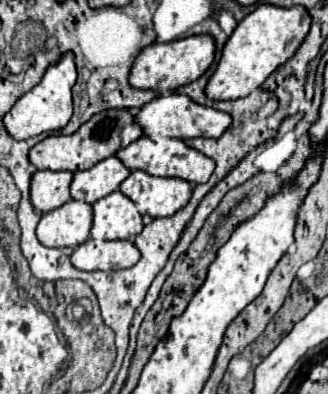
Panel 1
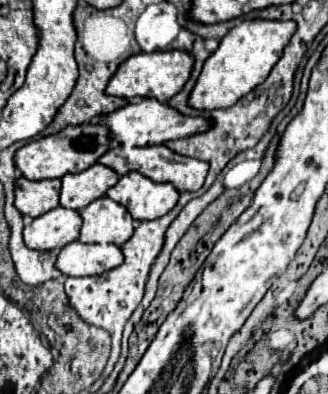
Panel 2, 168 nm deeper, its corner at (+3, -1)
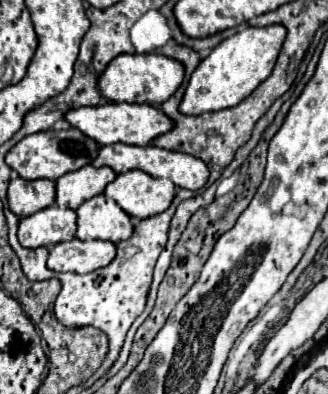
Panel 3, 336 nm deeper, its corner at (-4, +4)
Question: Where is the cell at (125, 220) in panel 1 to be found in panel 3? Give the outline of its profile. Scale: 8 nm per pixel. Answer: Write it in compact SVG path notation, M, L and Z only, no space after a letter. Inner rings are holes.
M104 194L86 200L78 210L78 230L80 240L110 240L114 244L128 240L134 232L130 216Z

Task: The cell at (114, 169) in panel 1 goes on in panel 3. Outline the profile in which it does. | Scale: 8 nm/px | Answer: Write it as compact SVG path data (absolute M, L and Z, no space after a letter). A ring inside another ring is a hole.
M92 164L68 172L56 180L56 204L60 208L76 210L86 200L104 194L106 186L116 178L116 172L108 166L96 168Z

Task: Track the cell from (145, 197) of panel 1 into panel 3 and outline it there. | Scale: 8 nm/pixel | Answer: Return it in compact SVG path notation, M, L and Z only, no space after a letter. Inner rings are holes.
M130 170L130 172L118 174L116 180L106 186L104 196L116 200L122 206L122 210L128 212L132 218L150 218L150 216L156 216L156 214L164 212L172 204L174 196L176 196L176 186L172 184L172 180L152 178L146 172Z

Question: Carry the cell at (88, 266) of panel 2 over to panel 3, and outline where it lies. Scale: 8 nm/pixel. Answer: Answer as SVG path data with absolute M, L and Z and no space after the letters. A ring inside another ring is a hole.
M68 240L50 248L48 268L54 272L88 274L108 266L116 258L116 244L106 240Z

